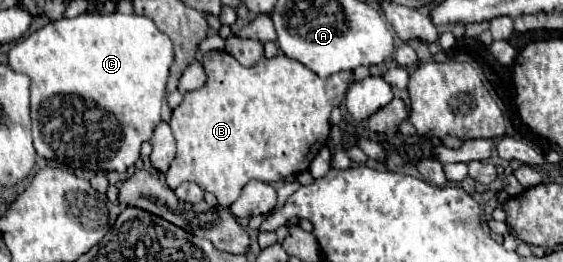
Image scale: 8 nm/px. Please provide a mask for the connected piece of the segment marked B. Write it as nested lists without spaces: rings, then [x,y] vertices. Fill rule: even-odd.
[[[210,50],[202,58],[202,68],[206,72],[204,86],[186,92],[170,120],[178,150],[166,172],[166,184],[176,188],[188,180],[196,182],[202,190],[212,192],[224,208],[250,180],[278,182],[308,170],[318,150],[326,146],[330,110],[342,102],[352,78],[352,72],[320,78],[282,52],[246,68],[228,52]],[[288,108],[290,128],[286,130]]]

